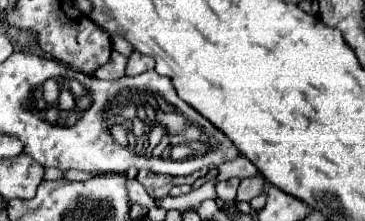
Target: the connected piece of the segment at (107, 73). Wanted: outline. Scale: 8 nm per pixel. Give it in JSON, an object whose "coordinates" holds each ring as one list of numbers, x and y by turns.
{"coordinates":[[112,51,110,61,104,67,96,69,94,77,98,77,98,79,120,79,120,77,126,75,126,63,128,63,126,55,118,53,118,51]]}

